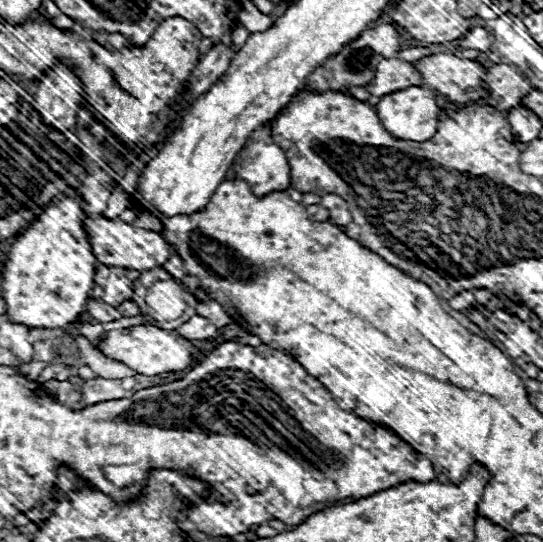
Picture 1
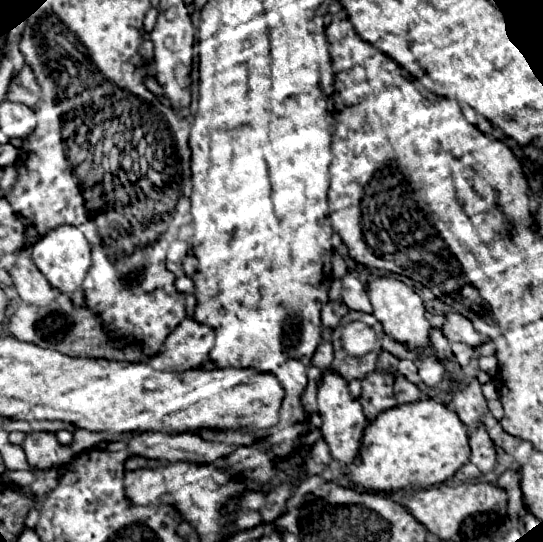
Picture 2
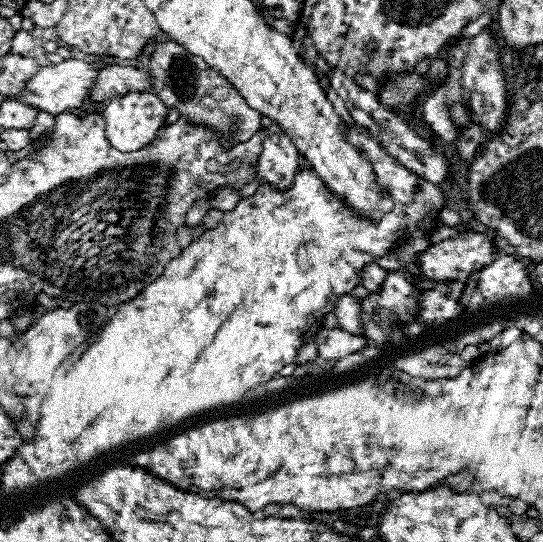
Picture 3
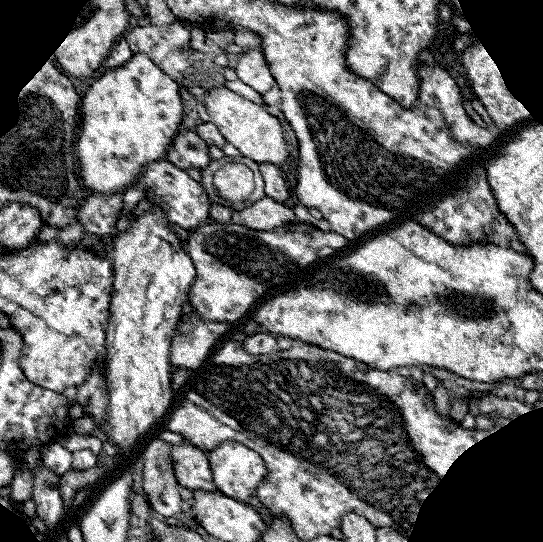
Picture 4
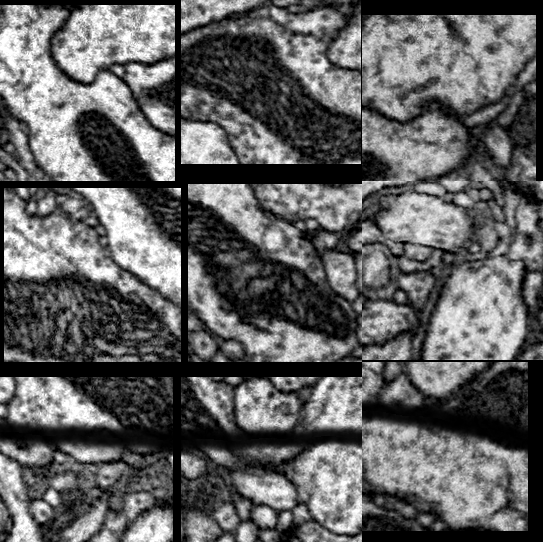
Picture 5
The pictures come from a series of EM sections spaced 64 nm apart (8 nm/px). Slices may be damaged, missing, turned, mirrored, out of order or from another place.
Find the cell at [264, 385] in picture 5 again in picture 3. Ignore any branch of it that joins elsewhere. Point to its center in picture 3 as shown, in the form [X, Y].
[278, 165]

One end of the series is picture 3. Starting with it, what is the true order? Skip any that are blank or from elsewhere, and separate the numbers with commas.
3, 2, 1, 4, 5

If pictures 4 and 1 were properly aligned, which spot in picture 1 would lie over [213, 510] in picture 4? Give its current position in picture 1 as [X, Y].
[426, 68]

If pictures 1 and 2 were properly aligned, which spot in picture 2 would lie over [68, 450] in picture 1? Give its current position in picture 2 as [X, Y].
[535, 325]

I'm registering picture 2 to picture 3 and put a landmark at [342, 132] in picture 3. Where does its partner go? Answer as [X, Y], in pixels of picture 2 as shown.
[196, 419]

